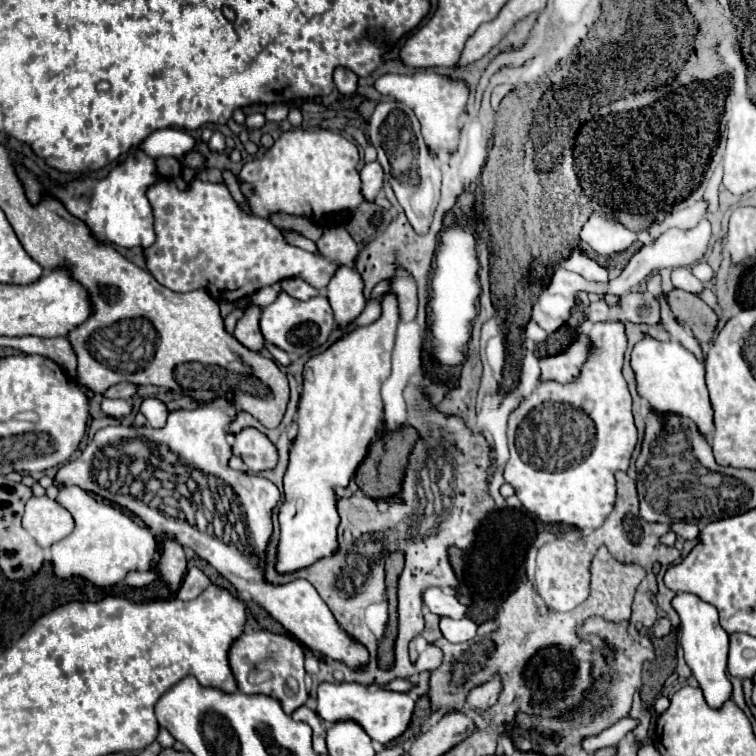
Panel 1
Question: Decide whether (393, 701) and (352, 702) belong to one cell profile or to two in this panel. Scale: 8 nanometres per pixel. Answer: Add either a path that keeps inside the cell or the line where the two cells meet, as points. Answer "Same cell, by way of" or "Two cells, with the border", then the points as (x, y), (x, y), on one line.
Same cell, by way of (372, 698)

